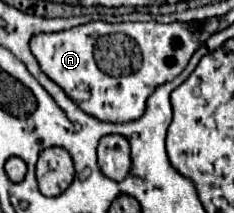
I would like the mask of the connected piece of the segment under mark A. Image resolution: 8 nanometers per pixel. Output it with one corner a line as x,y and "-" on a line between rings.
91,21
67,31
35,35
31,39
31,51
41,65
41,71
53,79
85,113
97,117
99,121
127,123
145,113
145,101
153,89
173,81
185,69
189,57
209,36
207,23
177,21
165,25
151,21
113,25
105,21

